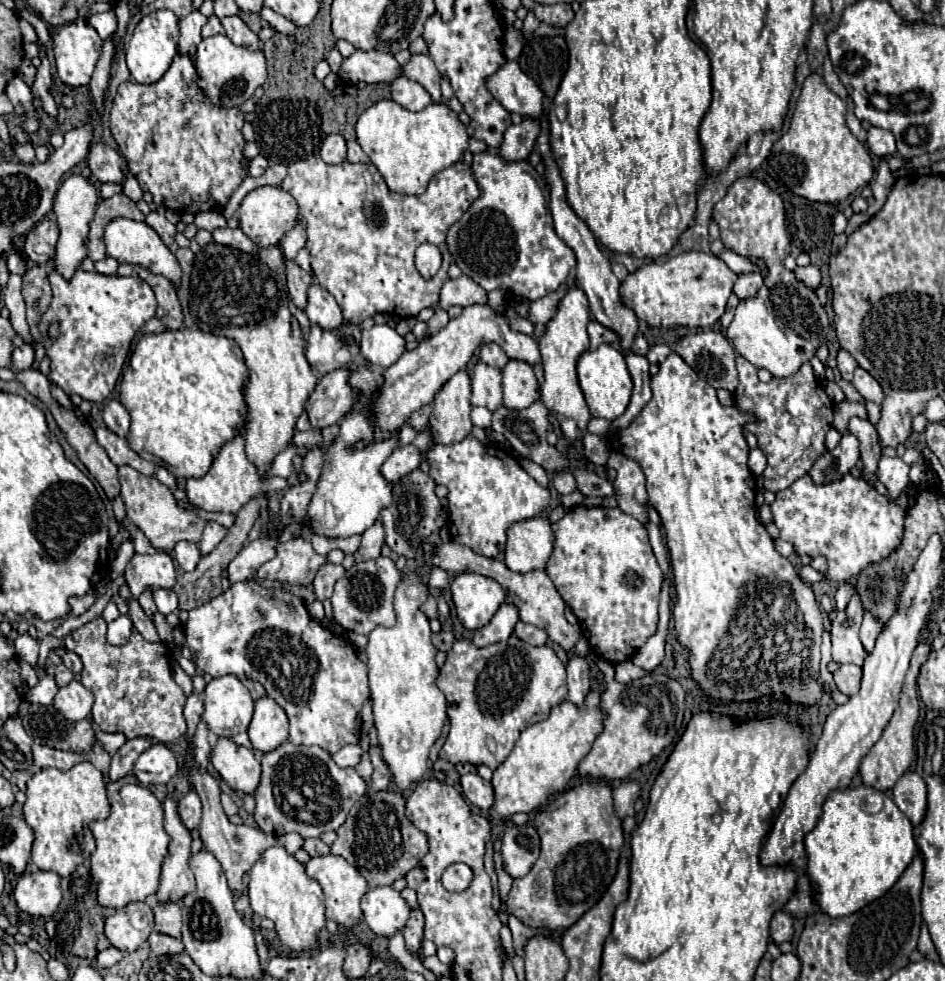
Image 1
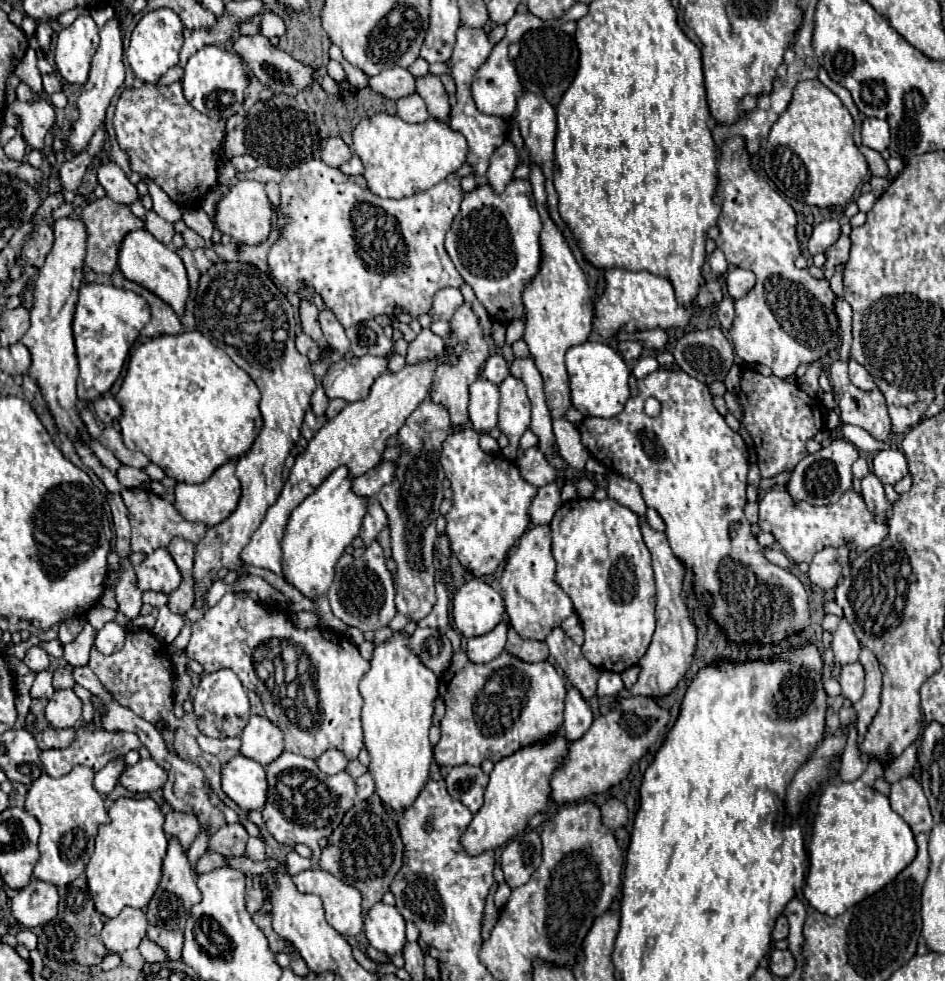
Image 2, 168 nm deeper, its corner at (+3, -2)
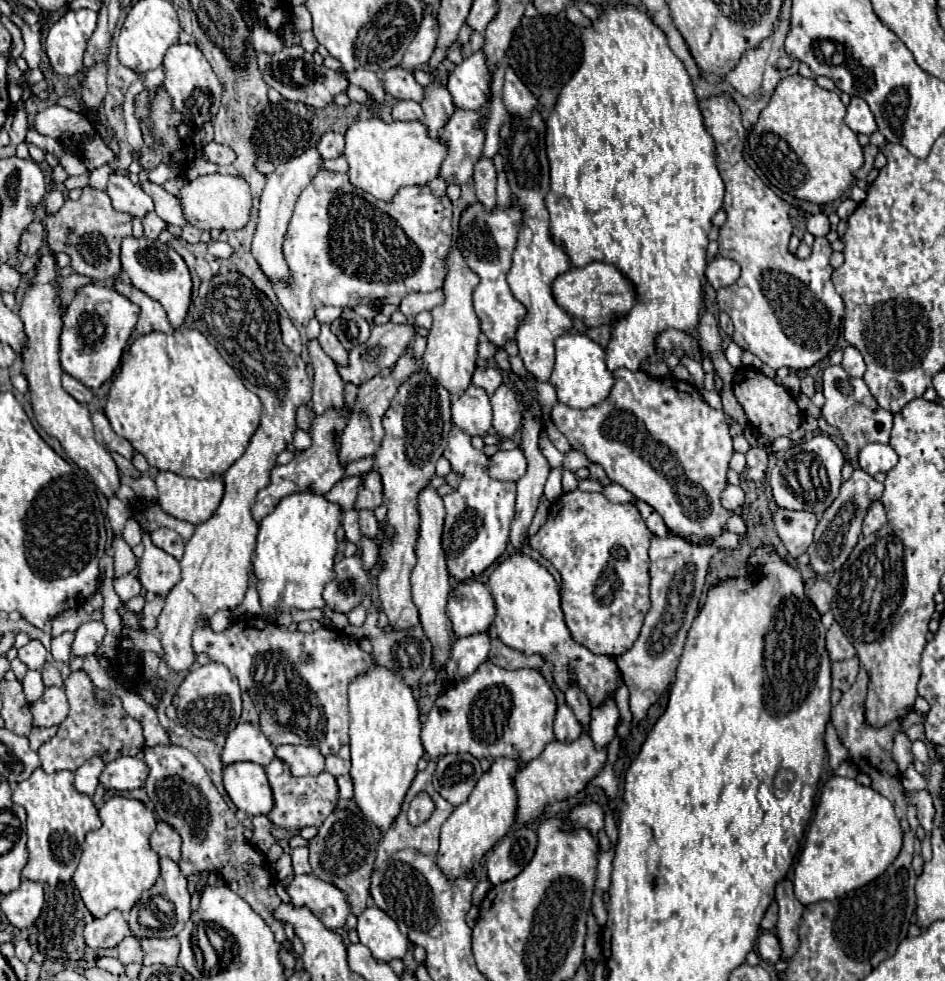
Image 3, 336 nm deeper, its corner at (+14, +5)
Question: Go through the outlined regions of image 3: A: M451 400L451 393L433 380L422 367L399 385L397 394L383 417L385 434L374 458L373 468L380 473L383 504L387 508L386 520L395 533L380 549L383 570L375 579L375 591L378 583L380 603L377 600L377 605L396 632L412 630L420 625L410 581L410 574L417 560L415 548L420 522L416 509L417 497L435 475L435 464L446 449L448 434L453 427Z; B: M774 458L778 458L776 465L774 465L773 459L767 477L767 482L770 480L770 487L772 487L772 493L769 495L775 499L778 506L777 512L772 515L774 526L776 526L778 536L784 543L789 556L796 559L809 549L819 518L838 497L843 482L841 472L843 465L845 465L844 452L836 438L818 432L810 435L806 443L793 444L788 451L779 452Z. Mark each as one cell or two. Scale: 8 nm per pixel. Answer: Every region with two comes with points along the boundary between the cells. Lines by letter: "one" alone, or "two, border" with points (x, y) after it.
A: one
B: two, border (778, 508), (806, 510), (812, 512), (818, 518)

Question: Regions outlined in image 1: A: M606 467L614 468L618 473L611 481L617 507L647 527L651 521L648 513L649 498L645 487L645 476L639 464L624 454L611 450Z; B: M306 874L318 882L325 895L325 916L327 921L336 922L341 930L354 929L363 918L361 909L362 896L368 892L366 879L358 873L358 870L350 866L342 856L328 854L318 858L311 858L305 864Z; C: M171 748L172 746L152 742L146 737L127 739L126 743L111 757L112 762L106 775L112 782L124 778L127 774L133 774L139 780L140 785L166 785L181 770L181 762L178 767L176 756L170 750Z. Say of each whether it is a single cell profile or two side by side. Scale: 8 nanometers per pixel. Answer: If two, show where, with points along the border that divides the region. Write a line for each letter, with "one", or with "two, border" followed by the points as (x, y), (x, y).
A: one
B: one
C: two, border (152, 742), (135, 759), (130, 771), (131, 773)

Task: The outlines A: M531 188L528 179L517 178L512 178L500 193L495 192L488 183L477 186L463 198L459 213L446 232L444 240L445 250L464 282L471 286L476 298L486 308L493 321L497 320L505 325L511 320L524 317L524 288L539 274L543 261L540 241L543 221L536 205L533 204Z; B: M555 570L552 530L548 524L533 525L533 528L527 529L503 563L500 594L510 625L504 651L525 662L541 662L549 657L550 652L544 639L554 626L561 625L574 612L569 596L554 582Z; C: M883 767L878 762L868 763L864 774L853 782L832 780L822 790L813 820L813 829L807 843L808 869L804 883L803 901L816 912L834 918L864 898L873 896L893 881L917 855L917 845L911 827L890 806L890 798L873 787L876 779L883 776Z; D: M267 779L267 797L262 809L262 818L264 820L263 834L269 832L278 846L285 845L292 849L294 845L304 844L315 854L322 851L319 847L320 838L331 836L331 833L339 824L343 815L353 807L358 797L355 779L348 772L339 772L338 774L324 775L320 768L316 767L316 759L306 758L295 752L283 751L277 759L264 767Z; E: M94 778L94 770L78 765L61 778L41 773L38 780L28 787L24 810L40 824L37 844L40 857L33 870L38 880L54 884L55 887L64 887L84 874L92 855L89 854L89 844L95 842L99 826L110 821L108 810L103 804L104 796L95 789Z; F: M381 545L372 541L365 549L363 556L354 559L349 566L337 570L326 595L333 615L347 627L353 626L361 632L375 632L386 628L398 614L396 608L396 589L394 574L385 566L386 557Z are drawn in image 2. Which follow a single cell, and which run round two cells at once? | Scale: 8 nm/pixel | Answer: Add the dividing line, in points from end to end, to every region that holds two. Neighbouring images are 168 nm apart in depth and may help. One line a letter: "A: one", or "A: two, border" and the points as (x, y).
A: one
B: two, border (510, 627), (513, 627), (525, 637), (543, 641)
C: one
D: one
E: one
F: one

